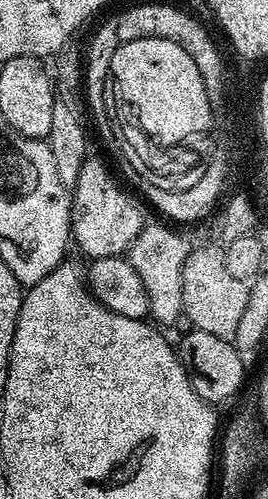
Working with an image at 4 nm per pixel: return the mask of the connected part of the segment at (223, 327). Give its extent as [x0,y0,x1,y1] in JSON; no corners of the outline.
[182,249,249,339]

